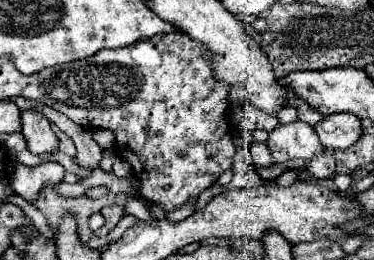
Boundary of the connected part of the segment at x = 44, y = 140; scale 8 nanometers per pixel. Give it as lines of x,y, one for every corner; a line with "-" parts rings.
40,111
22,113
22,133
26,137
28,149
34,155
44,155
58,151
58,137
50,127
50,121

